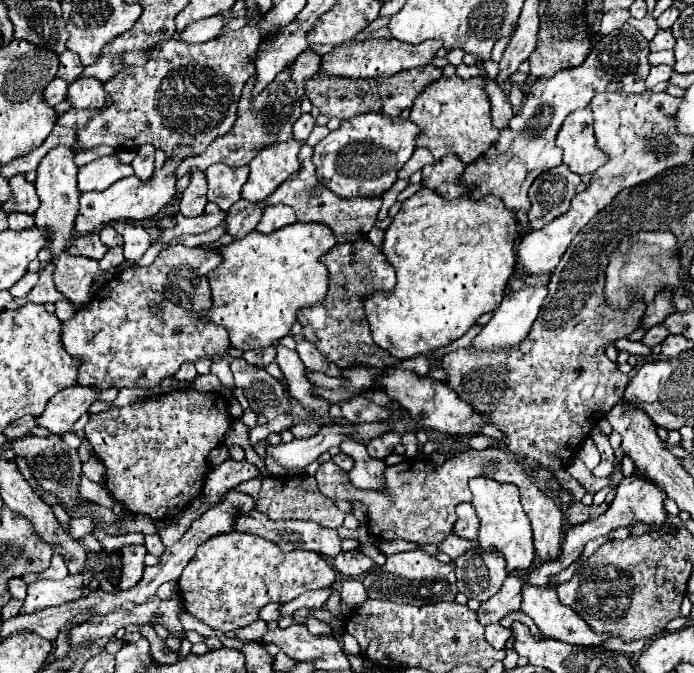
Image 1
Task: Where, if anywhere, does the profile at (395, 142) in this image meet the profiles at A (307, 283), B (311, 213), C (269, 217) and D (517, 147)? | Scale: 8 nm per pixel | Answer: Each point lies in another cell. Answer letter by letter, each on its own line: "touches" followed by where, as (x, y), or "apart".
A: apart
B: touches (330, 189)
C: apart
D: apart

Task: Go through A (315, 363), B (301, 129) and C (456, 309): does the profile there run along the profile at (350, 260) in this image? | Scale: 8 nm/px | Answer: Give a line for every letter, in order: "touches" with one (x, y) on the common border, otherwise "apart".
A: touches (322, 353)
B: apart
C: touches (371, 294)

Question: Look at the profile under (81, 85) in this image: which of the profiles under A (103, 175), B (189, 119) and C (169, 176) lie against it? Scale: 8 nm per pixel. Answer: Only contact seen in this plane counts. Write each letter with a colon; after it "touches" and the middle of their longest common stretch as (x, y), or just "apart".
A: apart
B: touches (101, 108)
C: apart

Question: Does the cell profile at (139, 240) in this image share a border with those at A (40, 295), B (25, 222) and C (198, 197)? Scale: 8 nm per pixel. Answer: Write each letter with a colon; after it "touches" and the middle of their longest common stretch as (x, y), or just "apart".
A: apart
B: apart
C: apart

